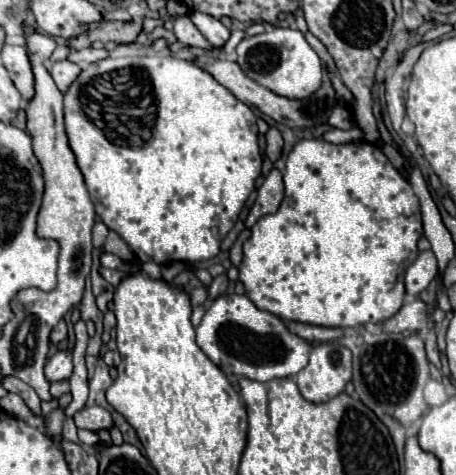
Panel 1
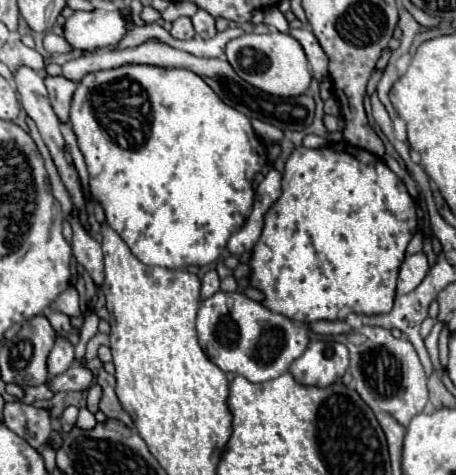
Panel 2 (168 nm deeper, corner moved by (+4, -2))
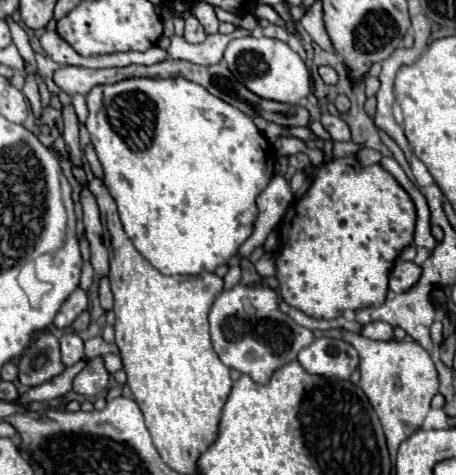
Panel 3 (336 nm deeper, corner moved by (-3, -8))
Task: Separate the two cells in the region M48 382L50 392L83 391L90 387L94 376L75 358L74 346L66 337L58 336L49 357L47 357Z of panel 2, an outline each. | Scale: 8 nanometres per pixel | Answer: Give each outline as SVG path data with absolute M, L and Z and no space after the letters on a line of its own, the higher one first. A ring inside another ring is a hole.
M56 337L51 353L47 357L48 377L63 374L76 362L74 346L70 344L66 337Z
M73 363L69 370L58 376L48 377L47 386L50 392L83 391L90 387L94 376L92 372L82 364Z

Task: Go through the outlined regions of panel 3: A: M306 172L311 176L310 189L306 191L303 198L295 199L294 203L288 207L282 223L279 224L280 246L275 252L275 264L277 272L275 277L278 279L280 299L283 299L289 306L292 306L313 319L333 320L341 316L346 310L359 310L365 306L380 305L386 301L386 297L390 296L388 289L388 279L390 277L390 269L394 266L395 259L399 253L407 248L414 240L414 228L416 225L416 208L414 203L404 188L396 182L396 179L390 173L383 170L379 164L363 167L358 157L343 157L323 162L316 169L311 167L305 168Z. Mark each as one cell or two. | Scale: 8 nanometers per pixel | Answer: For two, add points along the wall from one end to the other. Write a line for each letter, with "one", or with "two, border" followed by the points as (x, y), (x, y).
A: one

